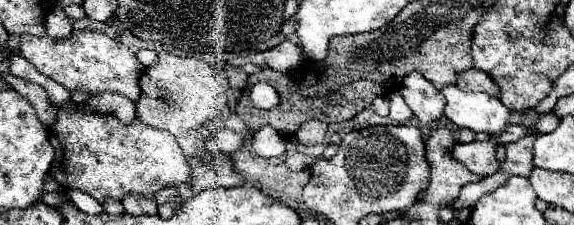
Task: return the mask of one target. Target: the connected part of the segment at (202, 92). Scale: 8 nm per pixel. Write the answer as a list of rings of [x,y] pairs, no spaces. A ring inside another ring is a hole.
[[[165,51],[157,53],[157,61],[147,67],[141,77],[141,97],[137,101],[137,115],[143,123],[155,129],[167,129],[177,139],[181,139],[181,149],[189,159],[193,173],[189,177],[187,187],[191,191],[203,191],[209,187],[233,187],[245,185],[247,179],[233,169],[231,155],[213,155],[205,147],[205,137],[199,133],[199,127],[211,119],[227,117],[227,89],[225,73],[215,65],[201,61],[197,57],[177,57]],[[209,91],[209,93],[207,93]]]

